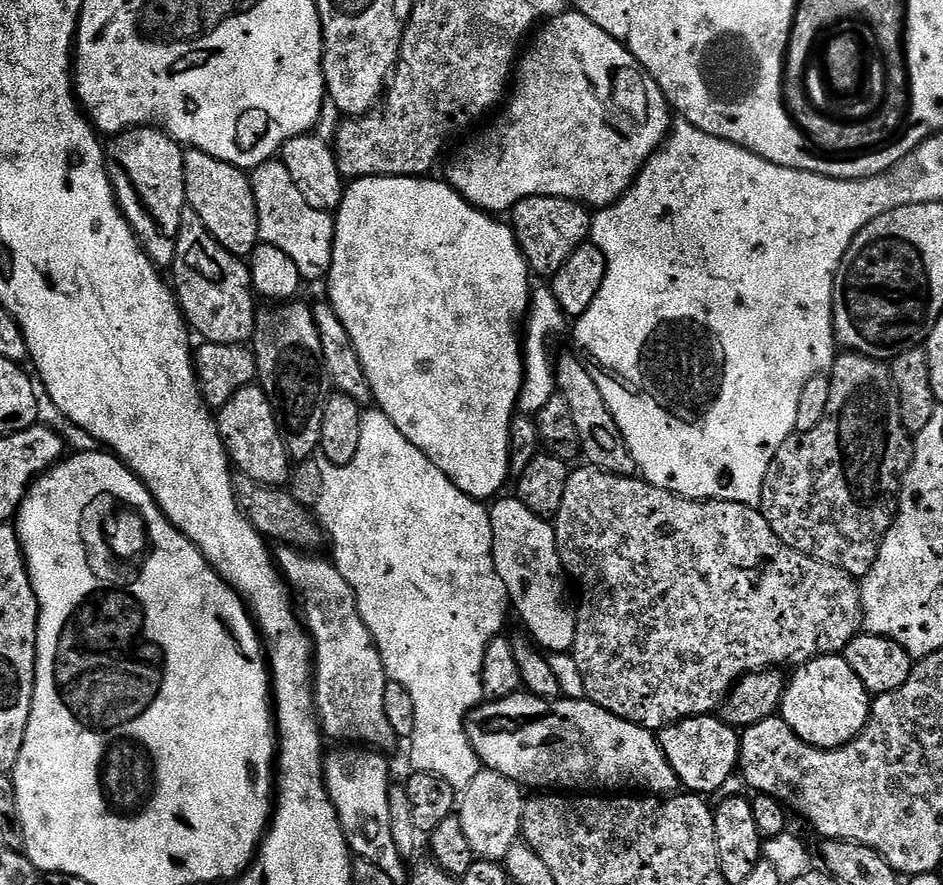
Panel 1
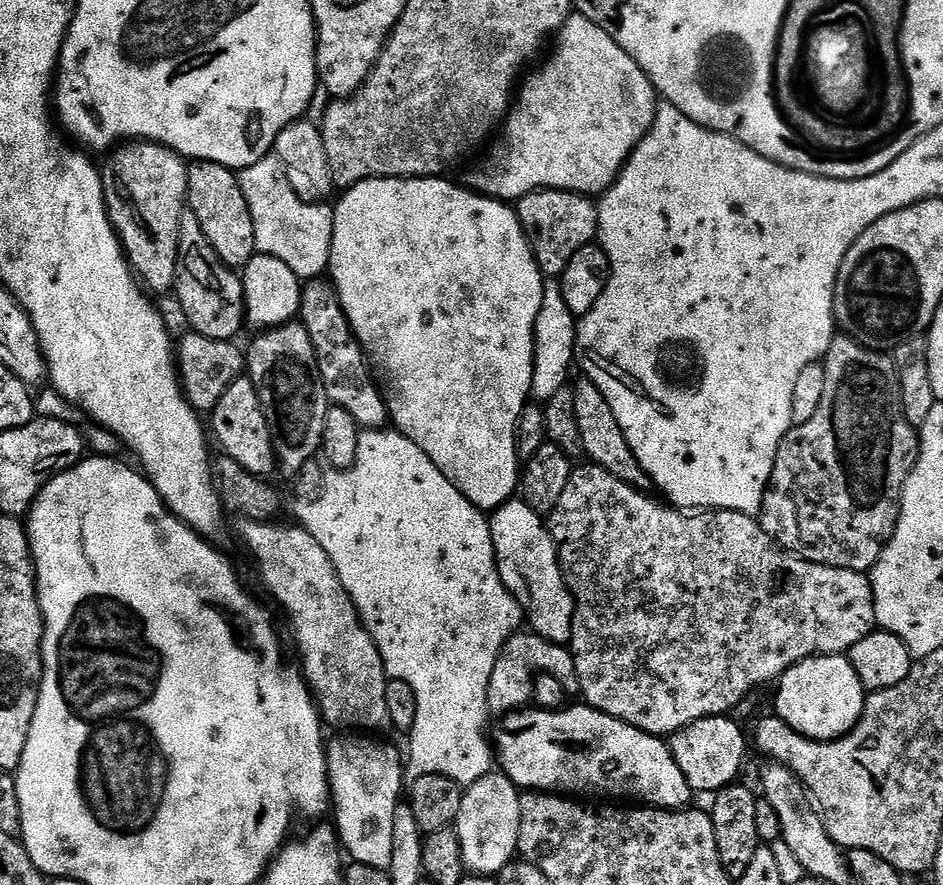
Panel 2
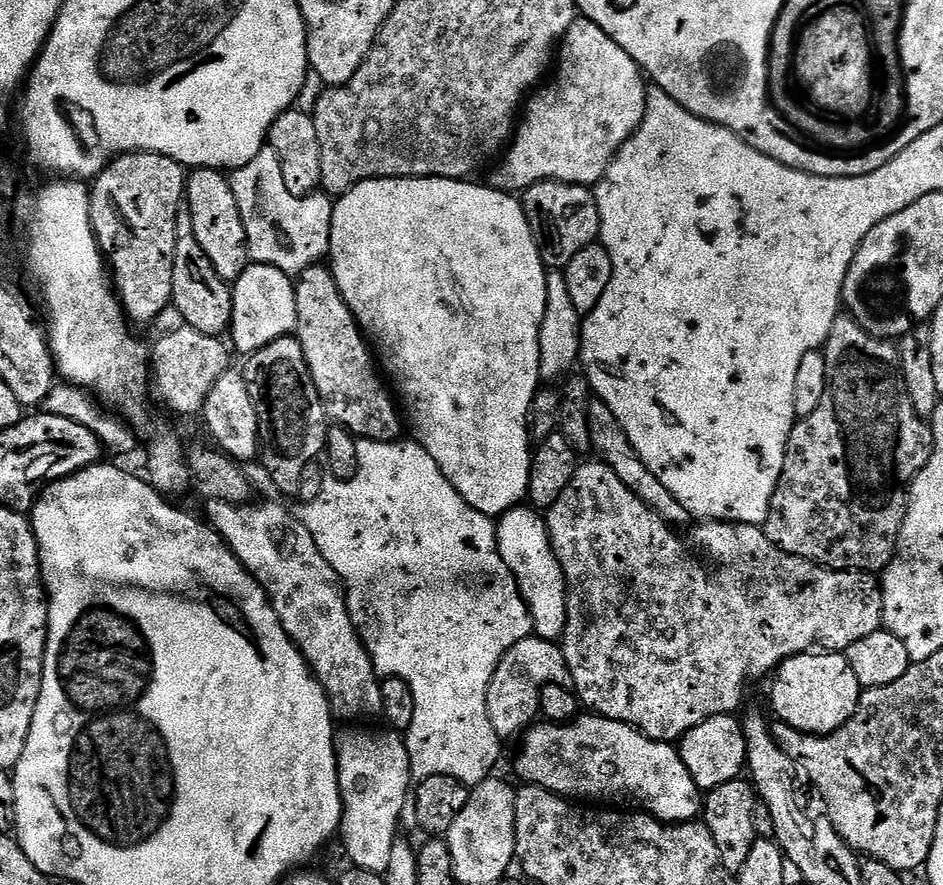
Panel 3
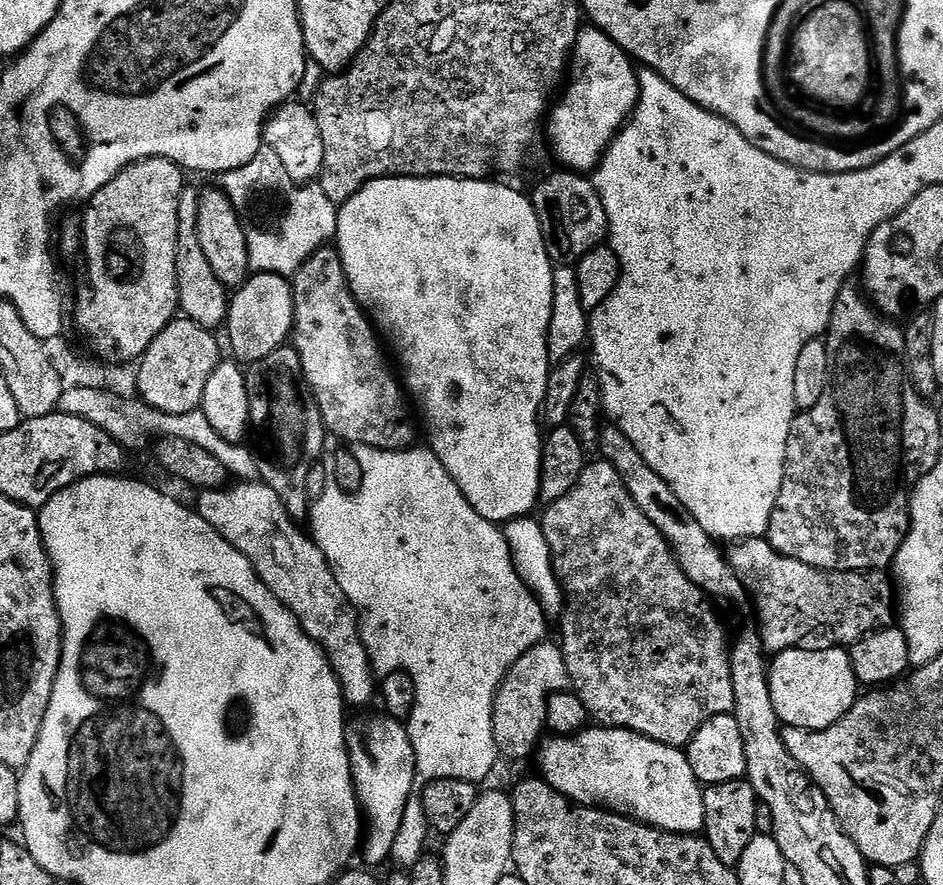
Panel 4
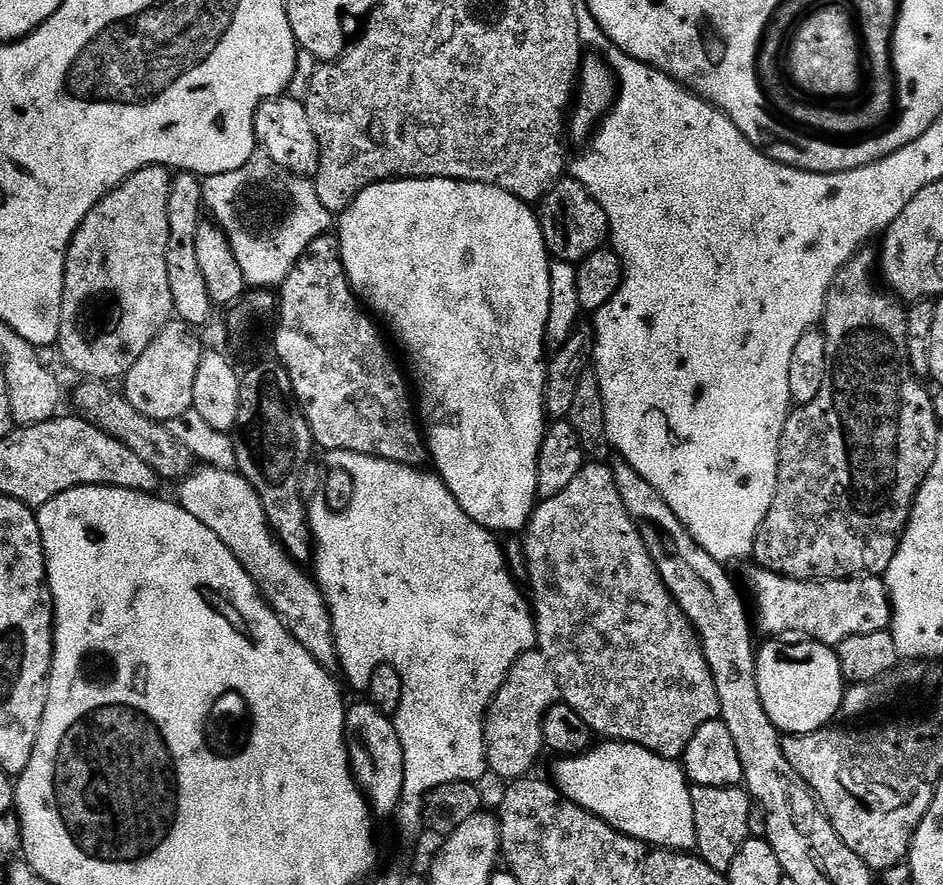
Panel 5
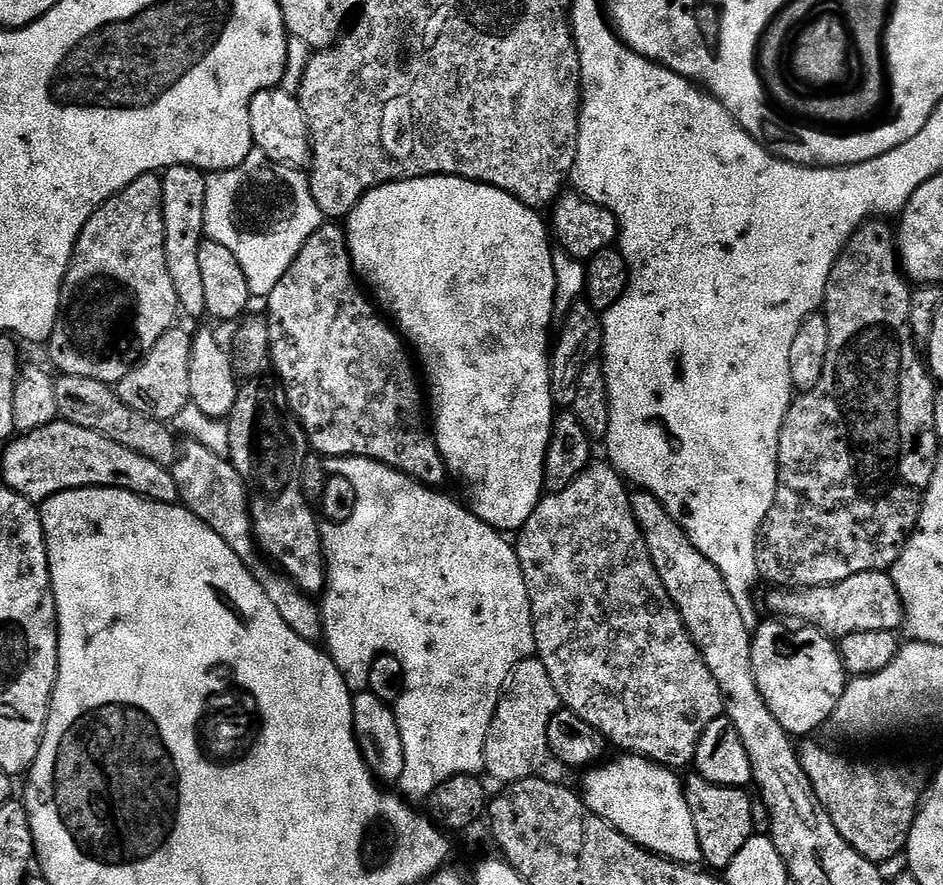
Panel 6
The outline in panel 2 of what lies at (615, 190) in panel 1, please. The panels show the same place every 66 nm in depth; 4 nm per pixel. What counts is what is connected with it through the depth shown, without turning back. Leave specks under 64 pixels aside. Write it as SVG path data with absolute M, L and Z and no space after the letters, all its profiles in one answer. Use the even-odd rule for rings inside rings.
M573 14L560 27L560 31L555 33L555 40L556 45L552 48L552 57L545 62L544 69L541 72L534 73L528 81L525 79L519 85L514 96L514 103L511 105L508 115L504 117L502 127L495 137L495 140L497 139L496 145L489 150L488 157L469 174L466 184L471 191L479 192L482 196L490 196L493 200L505 202L519 202L526 194L539 192L542 188L576 192L579 196L599 198L608 191L608 187L618 178L618 174L624 169L625 162L628 161L630 154L638 146L638 142L642 142L642 138L651 130L658 107L657 90L650 82L647 74L634 62L634 58L630 58L630 54L626 54L626 50L622 50L622 46L618 46L618 42L614 42L614 38L610 38L610 34L606 34L606 30L602 26L590 22L590 18Z

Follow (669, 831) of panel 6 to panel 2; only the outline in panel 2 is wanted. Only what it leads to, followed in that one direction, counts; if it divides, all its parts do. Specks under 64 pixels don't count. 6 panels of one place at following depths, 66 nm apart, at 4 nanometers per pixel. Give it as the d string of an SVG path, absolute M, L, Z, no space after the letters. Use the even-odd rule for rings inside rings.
M583 702L574 704L556 712L528 706L519 712L508 713L497 723L500 725L496 728L496 736L494 732L494 756L499 771L510 777L517 788L549 794L563 790L580 798L605 796L608 802L632 801L653 808L689 807L691 800L688 799L694 796L692 787L686 782L682 770L678 770L671 747L661 737L638 730L597 708L589 708Z

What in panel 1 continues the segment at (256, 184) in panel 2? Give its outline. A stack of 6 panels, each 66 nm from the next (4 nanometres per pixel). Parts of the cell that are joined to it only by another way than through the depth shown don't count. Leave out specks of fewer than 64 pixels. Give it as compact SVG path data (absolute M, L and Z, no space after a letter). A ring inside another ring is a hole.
M276 158L251 169L252 189L258 206L258 230L261 241L284 251L298 266L303 279L323 281L328 275L334 254L336 222L331 212L310 206L290 178L290 170Z

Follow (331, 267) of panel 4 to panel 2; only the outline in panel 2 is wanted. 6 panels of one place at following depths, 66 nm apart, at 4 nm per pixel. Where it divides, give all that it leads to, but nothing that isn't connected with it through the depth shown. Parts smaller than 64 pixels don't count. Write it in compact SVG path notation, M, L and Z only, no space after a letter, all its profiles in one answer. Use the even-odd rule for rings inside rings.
M317 278L303 285L298 320L304 325L306 334L310 334L310 342L314 342L320 381L324 383L329 401L335 407L346 410L346 414L350 414L350 418L354 418L361 429L385 427L390 420L385 393L374 379L374 372L364 355L364 349L352 333L336 289L327 279Z

